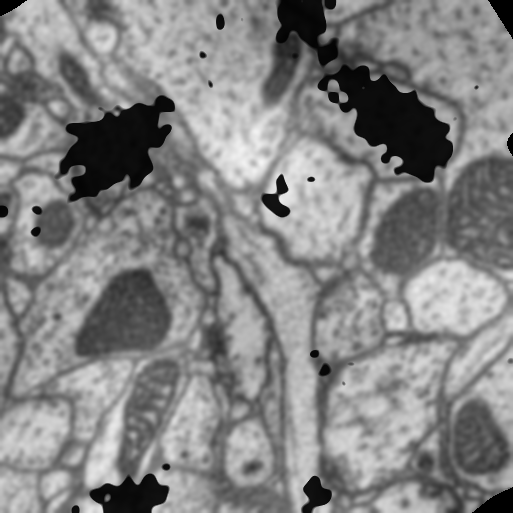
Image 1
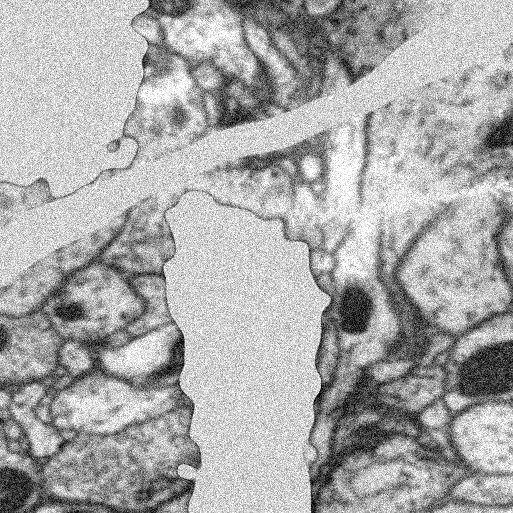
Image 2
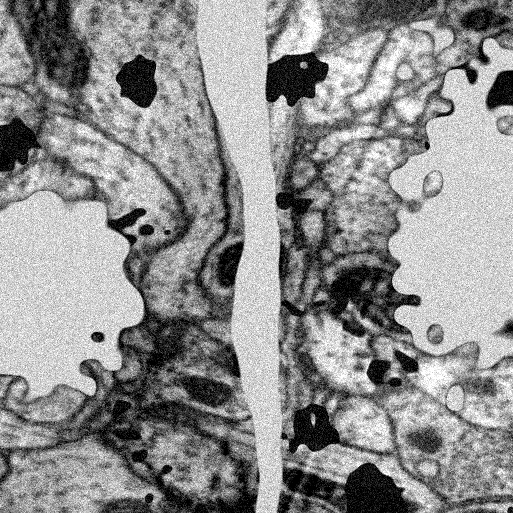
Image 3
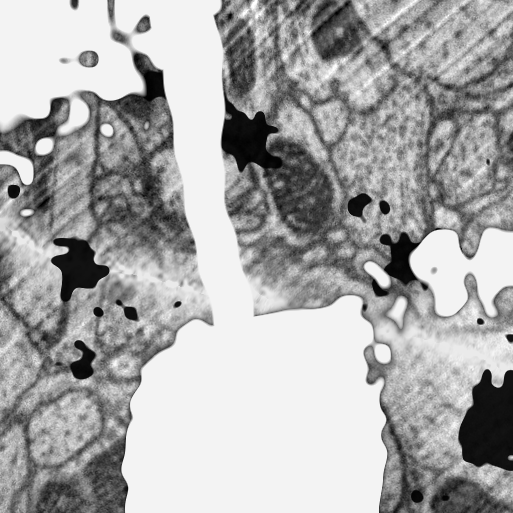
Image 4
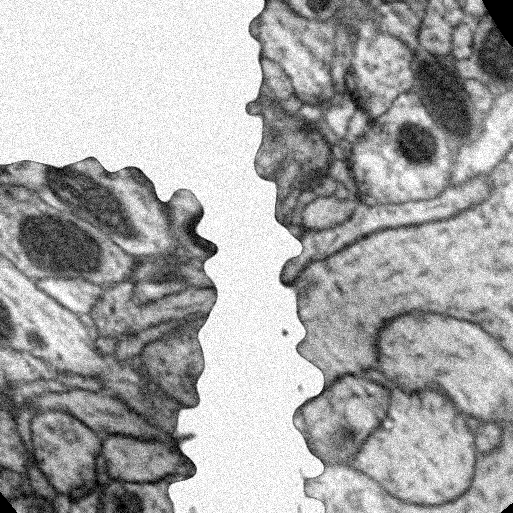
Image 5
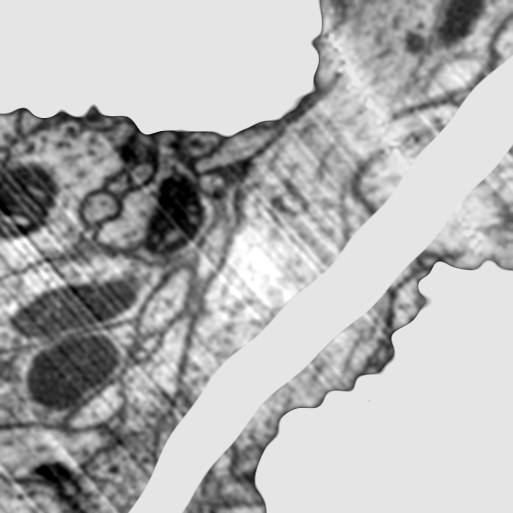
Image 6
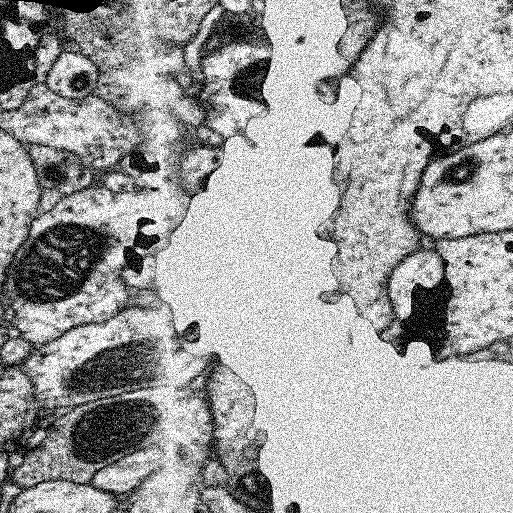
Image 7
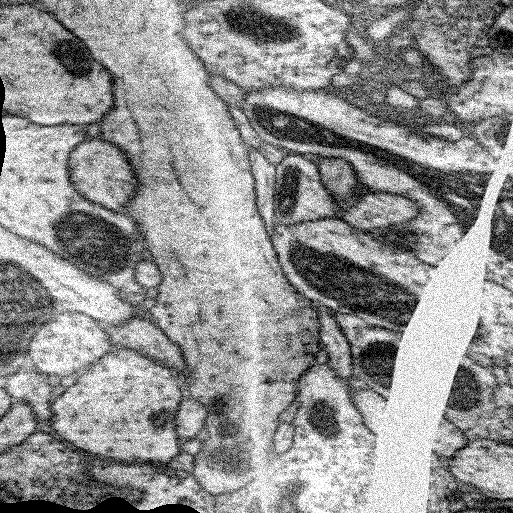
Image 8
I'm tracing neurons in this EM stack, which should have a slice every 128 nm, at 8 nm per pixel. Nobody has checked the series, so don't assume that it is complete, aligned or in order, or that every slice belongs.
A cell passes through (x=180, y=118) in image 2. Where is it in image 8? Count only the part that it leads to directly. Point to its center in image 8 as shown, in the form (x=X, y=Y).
(x=501, y=83)

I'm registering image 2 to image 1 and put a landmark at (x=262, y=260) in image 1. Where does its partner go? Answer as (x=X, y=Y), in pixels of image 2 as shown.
(x=365, y=301)

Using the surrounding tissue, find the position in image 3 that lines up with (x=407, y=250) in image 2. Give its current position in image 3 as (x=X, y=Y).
(x=194, y=204)

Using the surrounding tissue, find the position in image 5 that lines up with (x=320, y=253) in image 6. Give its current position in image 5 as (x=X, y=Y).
(x=325, y=357)

